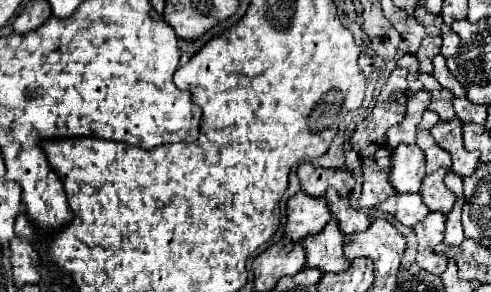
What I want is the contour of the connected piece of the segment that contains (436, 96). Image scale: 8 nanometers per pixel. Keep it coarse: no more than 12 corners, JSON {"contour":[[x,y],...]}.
{"contour":[[432,89],[430,111],[442,121],[454,117],[454,95],[450,89]]}

